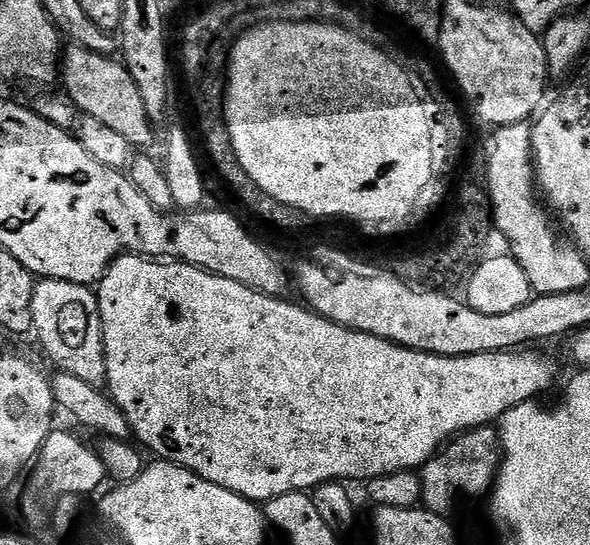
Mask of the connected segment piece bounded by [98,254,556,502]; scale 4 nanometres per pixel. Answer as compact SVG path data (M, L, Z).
M121 254L104 271L98 285L98 299L108 375L106 388L122 414L126 414L131 435L137 436L135 439L145 449L148 447L153 452L153 457L180 464L196 476L231 492L237 492L253 502L267 502L291 492L308 492L332 481L367 482L382 474L420 470L441 451L442 446L461 433L491 425L510 410L514 410L514 406L535 401L539 397L536 395L546 391L556 376L555 362L536 352L540 350L513 350L469 356L435 356L433 352L416 352L413 348L393 344L391 340L356 332L352 328L343 328L341 324L335 324L333 320L328 320L299 303L287 304L287 299L250 290L242 286L242 282L230 282L230 278L215 276L193 264L161 262L147 256Z

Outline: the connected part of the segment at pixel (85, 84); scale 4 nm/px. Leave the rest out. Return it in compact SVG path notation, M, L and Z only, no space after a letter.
M72 46L69 49L62 56L62 88L77 109L83 115L98 118L98 122L122 134L122 138L129 140L133 146L150 143L154 121L146 114L142 94L138 94L138 86L134 86L134 78L130 78L123 63L112 56L94 54L85 48Z

